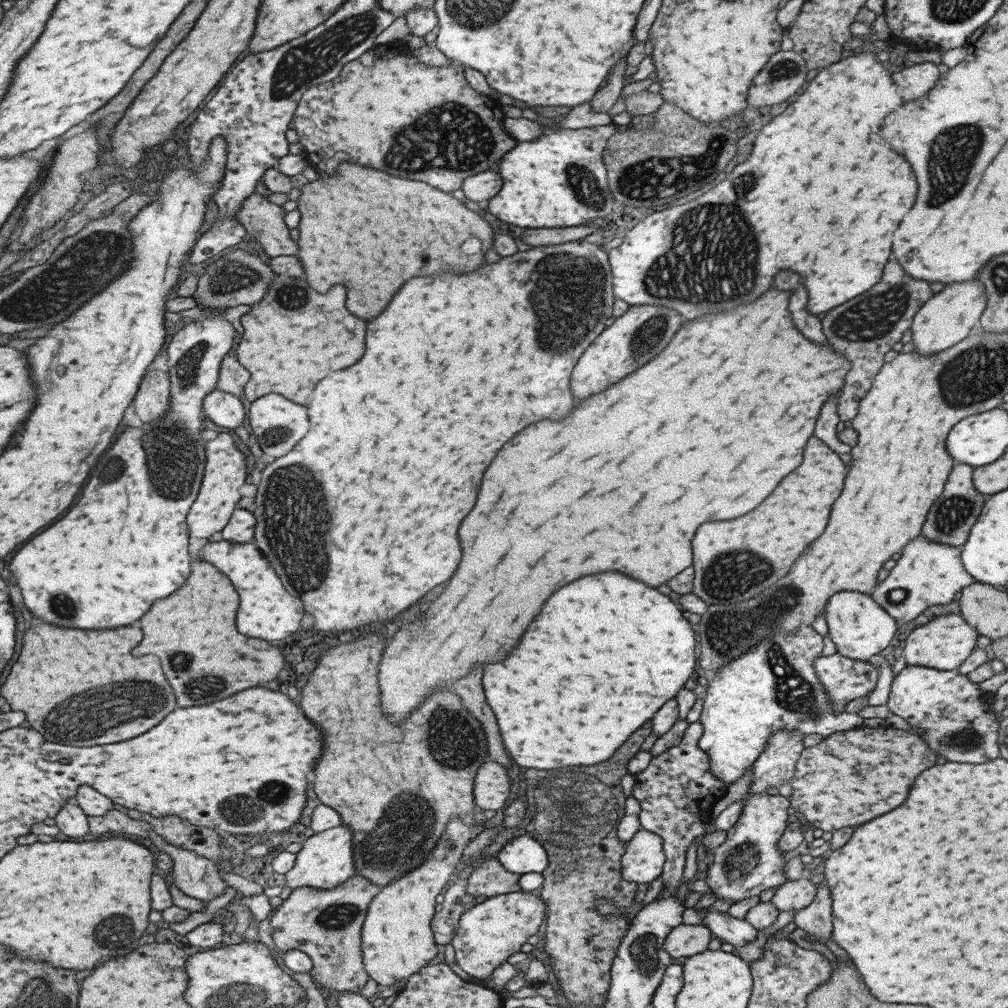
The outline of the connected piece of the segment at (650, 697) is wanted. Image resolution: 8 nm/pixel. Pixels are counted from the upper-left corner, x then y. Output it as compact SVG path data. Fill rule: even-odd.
M601 572L601 574L589 574L583 578L573 580L571 584L565 584L563 588L557 588L541 606L541 612L535 616L535 620L527 626L523 636L519 638L519 644L507 654L505 660L483 666L483 678L481 684L485 688L485 700L487 706L493 710L493 716L499 726L501 742L507 750L507 754L526 769L549 770L549 768L561 768L561 766L593 766L607 761L617 746L621 746L631 732L635 732L649 716L655 714L655 710L675 696L679 688L695 670L695 638L693 630L685 618L681 615L682 609L676 602L668 597L645 586L643 582L637 582L629 576L623 576L619 572Z

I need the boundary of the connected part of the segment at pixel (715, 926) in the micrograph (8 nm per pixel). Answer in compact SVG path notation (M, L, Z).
M706 912L702 918L713 937L734 947L746 945L754 939L756 928L744 920L729 916L726 912Z

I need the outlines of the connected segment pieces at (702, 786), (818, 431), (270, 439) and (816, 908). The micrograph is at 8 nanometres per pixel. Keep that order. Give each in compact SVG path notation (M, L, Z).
M699 721L689 723L676 745L652 756L645 769L633 774L631 796L640 806L639 826L654 832L662 840L664 863L660 876L663 889L657 897L675 893L681 883L685 850L697 836L704 833L712 804L724 794L724 784L710 771L707 753L698 747L702 730Z
M831 398L831 400L827 400L825 408L821 408L821 412L819 412L819 418L817 418L813 436L819 438L819 440L823 440L833 452L839 454L841 462L843 462L845 466L849 466L849 462L851 462L851 460L849 460L849 458L851 458L850 447L847 445L843 446L843 444L837 440L837 434L835 434L837 422L839 422L839 420L837 420L837 414L835 414L835 398Z
M279 394L263 396L263 398L252 402L248 410L248 421L261 450L270 454L273 458L279 458L283 454L287 454L287 452L295 447L295 442L309 430L307 428L309 424L307 424L305 406L293 404L291 400L287 400L287 398L279 396Z
M825 880L816 887L815 896L805 909L799 910L792 916L792 921L797 928L801 928L809 934L825 942L831 932L831 898Z

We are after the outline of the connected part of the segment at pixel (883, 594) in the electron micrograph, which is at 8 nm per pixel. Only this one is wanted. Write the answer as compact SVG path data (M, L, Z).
M920 534L902 547L895 566L869 592L872 599L893 618L896 626L913 620L928 606L951 602L955 592L974 582L959 560L960 547L936 543Z

